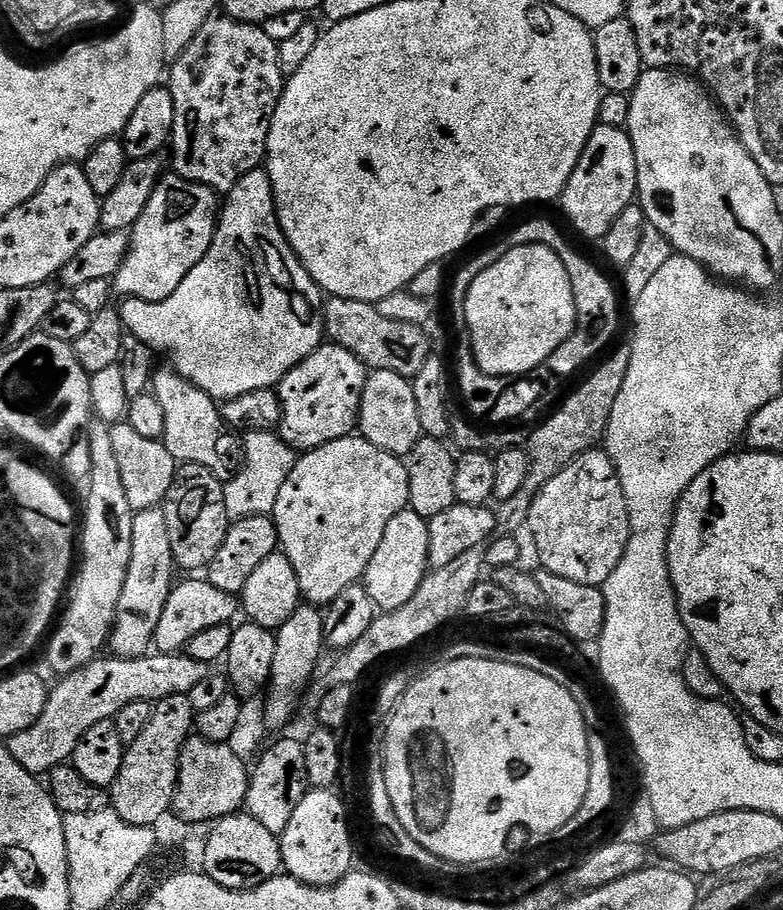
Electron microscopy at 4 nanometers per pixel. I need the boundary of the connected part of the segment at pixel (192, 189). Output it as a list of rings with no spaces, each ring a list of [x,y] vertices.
[[[165,175],[154,194],[150,194],[142,218],[138,218],[130,230],[128,253],[118,274],[111,279],[115,295],[151,304],[170,298],[170,294],[182,286],[182,278],[186,278],[186,274],[202,262],[206,250],[210,250],[217,219],[217,193],[181,176]]]

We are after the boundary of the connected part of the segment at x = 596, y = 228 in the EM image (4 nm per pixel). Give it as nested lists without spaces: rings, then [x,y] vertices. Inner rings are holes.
[[[597,123],[558,204],[564,207],[564,216],[572,223],[574,231],[581,232],[588,240],[600,242],[610,226],[614,226],[614,218],[618,218],[618,214],[637,199],[637,182],[638,162],[634,158],[634,142],[627,131]]]

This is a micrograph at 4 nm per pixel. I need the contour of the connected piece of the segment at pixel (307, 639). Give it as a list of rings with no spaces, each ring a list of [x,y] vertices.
[[[307,602],[286,618],[286,622],[275,629],[276,645],[274,646],[274,666],[270,687],[263,701],[265,710],[265,726],[268,730],[284,728],[292,720],[292,715],[298,712],[302,693],[312,684],[317,675],[316,667],[320,664],[320,655],[326,652],[324,642],[324,612],[319,607]]]

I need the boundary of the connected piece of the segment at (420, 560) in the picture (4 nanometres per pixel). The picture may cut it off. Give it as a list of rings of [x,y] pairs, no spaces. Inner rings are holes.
[[[411,508],[402,509],[386,526],[386,534],[382,534],[382,542],[378,542],[378,550],[374,550],[374,558],[370,558],[370,566],[364,572],[362,585],[370,594],[381,613],[397,611],[417,593],[426,573],[426,557],[428,555],[428,521],[424,520]]]

